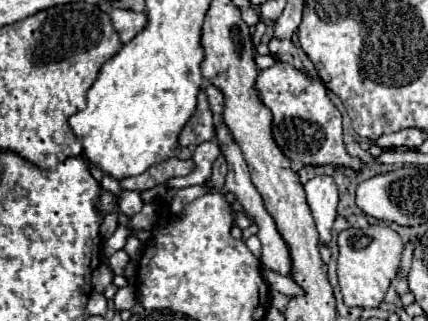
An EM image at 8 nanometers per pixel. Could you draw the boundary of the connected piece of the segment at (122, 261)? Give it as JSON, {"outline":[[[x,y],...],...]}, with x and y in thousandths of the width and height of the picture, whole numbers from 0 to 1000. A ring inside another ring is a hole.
{"outline":[[[276,779],[276,785],[266,785],[266,791],[257,798],[252,822],[257,822],[257,835],[262,835],[266,854],[290,854],[290,835],[294,835],[294,822],[299,822],[299,791],[294,791],[290,779]]]}

